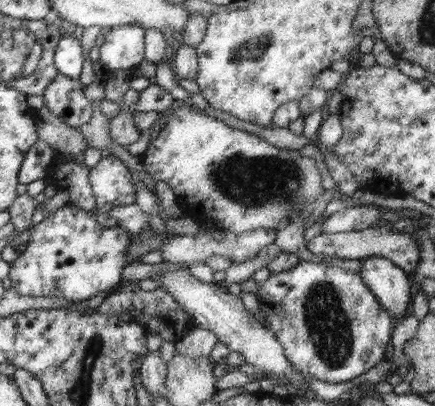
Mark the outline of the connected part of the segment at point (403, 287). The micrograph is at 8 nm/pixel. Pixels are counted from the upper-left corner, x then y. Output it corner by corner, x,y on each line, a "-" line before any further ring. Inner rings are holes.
369,257
362,260
359,273
393,319
397,319
397,323
404,322
411,301
411,283
404,269
389,259

